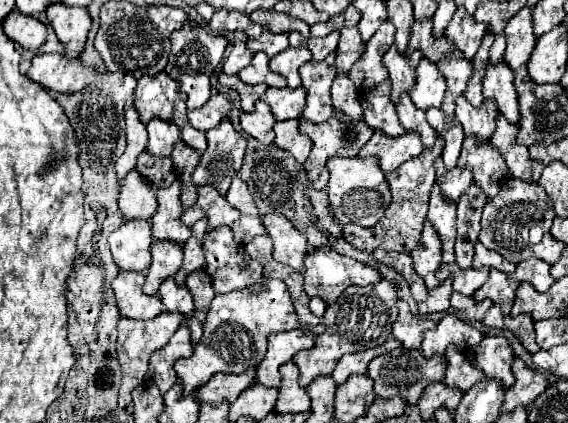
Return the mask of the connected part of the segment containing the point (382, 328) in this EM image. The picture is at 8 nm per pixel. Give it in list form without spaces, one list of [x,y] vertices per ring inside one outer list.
[[[380,280],[370,286],[350,286],[342,292],[340,300],[326,308],[322,320],[326,322],[326,332],[316,336],[316,344],[310,350],[302,350],[294,356],[300,368],[300,384],[306,388],[316,376],[332,374],[336,362],[348,352],[362,352],[384,344],[392,336],[392,324],[398,318],[396,310],[396,288],[388,280]]]

